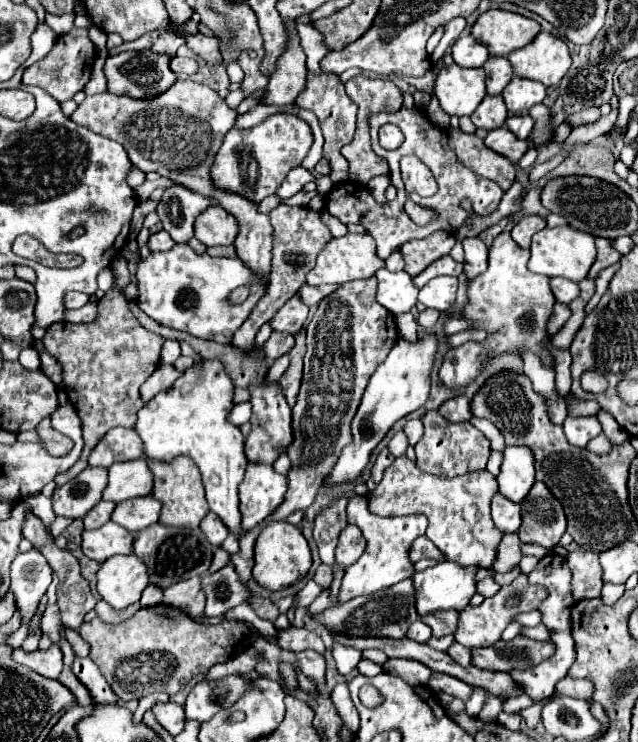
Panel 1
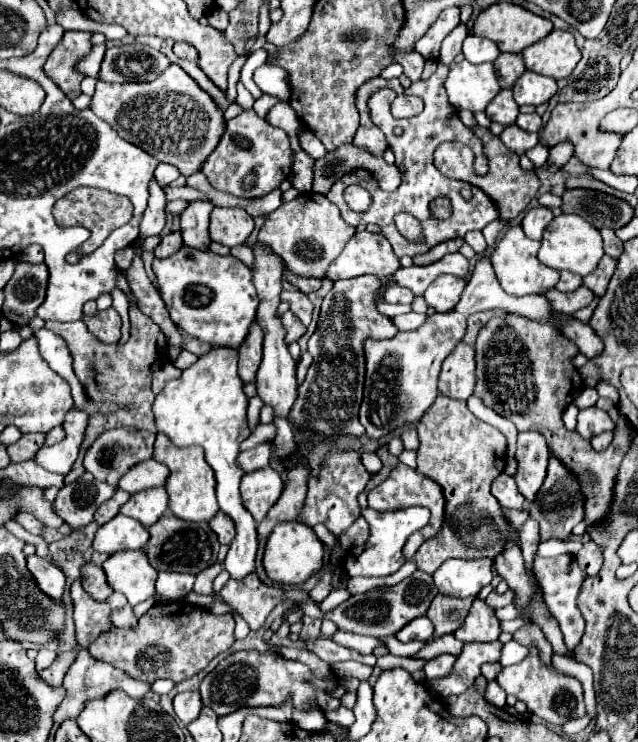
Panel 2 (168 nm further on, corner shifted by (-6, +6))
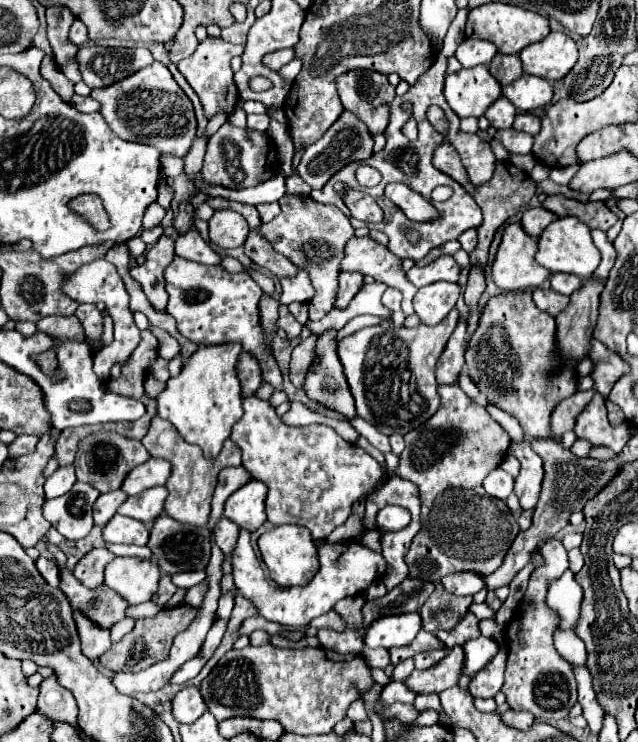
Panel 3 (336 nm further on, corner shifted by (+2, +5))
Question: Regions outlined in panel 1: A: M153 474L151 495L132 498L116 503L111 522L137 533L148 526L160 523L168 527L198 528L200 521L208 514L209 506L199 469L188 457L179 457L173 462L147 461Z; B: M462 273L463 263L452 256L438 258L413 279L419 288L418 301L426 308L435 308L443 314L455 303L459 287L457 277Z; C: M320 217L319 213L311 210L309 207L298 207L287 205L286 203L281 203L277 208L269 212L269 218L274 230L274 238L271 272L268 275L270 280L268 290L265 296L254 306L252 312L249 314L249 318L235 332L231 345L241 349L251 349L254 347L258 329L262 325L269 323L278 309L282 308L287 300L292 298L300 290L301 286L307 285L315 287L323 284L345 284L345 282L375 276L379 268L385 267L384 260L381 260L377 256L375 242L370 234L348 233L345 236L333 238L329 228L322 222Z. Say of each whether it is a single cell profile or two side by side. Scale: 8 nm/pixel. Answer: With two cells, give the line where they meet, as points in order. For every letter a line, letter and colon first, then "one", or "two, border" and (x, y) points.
A: two, border (151, 495), (161, 504), (158, 522)
B: two, border (456, 277), (447, 274), (438, 275), (430, 279), (419, 289)
C: two, border (332, 238), (317, 253), (314, 265), (305, 274), (305, 284)

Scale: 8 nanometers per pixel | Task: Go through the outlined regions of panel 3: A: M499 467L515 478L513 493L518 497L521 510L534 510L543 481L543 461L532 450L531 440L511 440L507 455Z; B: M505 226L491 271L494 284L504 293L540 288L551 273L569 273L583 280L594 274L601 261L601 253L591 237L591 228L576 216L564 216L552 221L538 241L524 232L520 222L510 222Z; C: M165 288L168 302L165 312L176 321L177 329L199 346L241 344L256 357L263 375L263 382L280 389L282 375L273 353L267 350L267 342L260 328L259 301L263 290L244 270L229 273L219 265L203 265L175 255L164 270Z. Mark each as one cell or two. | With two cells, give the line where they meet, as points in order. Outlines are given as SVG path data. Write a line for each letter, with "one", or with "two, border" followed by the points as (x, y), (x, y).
A: two, border (507, 455), (512, 455), (520, 465), (519, 473), (515, 479)
B: two, border (537, 241), (534, 259), (551, 272)
C: one

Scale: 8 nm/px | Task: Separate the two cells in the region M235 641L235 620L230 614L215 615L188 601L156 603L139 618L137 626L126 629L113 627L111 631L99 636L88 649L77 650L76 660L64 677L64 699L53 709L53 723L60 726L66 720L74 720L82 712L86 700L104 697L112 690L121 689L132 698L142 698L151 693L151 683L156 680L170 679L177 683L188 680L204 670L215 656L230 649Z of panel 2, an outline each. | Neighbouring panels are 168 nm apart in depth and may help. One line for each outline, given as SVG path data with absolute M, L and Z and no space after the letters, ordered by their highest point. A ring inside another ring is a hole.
M167 601L154 604L133 628L113 627L90 644L87 651L92 659L112 664L134 679L150 683L170 679L180 683L204 670L208 662L230 649L235 641L232 615L215 615L188 601Z
M78 649L74 664L69 668L66 677L64 677L63 687L65 688L64 699L61 704L53 709L52 720L56 726L62 725L66 720L74 720L82 712L86 700L97 697L104 697L108 692L121 689L127 692L132 698L142 698L144 695L151 693L150 681L137 680L129 676L127 672L120 671L112 664L92 659L87 649Z

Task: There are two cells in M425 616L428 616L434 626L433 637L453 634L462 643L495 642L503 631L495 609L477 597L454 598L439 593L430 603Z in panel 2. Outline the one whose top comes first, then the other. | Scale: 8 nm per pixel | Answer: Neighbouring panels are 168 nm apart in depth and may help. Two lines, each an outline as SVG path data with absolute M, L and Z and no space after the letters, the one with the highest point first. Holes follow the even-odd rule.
M437 594L425 614L434 626L433 637L453 634L463 626L474 600L475 597L454 598Z
M475 597L463 626L453 636L462 643L495 642L502 631L501 620L495 615L495 609Z

